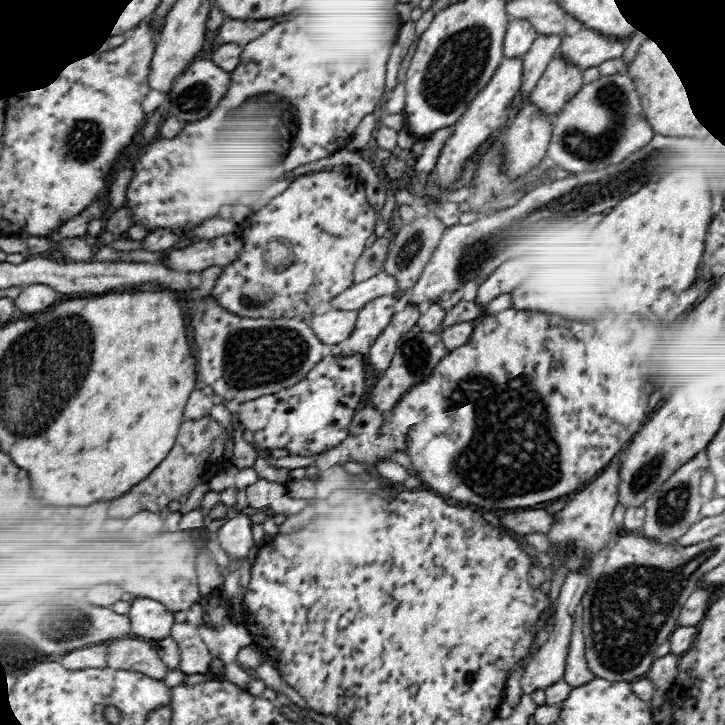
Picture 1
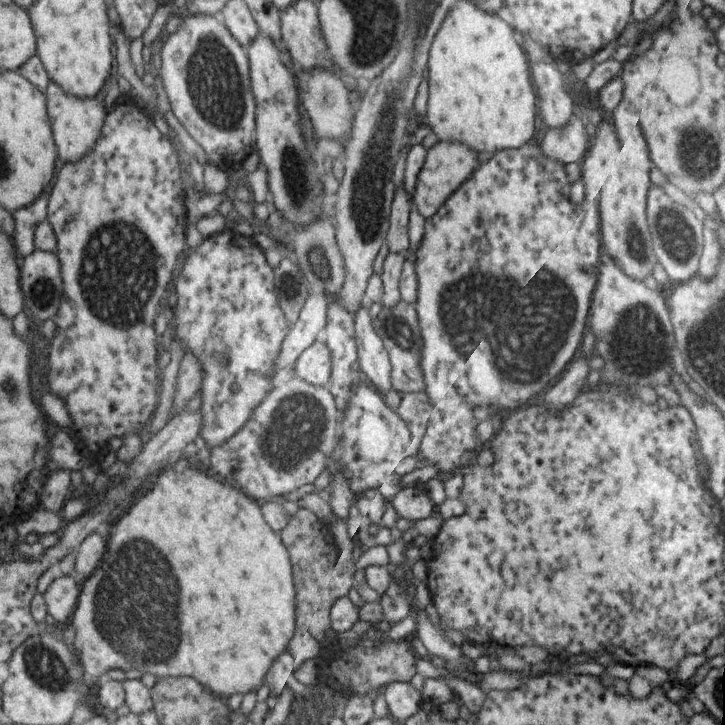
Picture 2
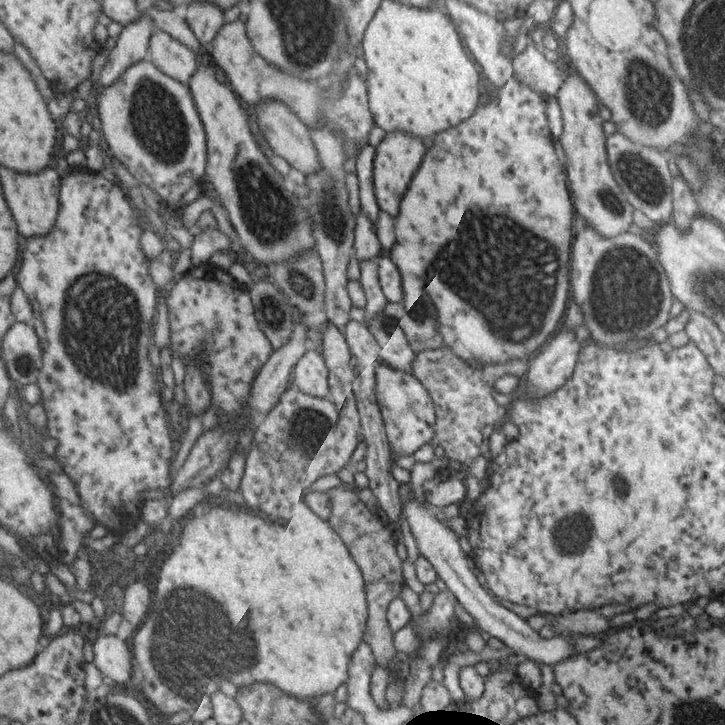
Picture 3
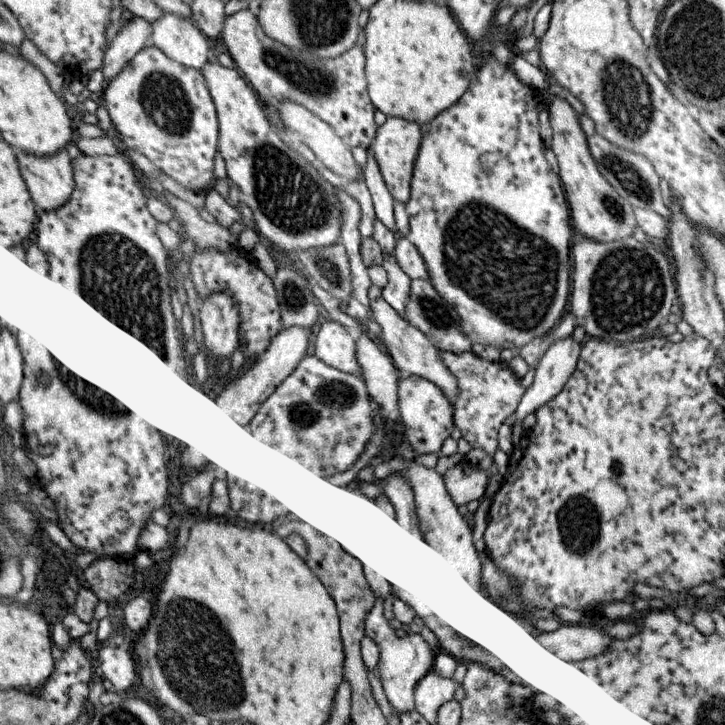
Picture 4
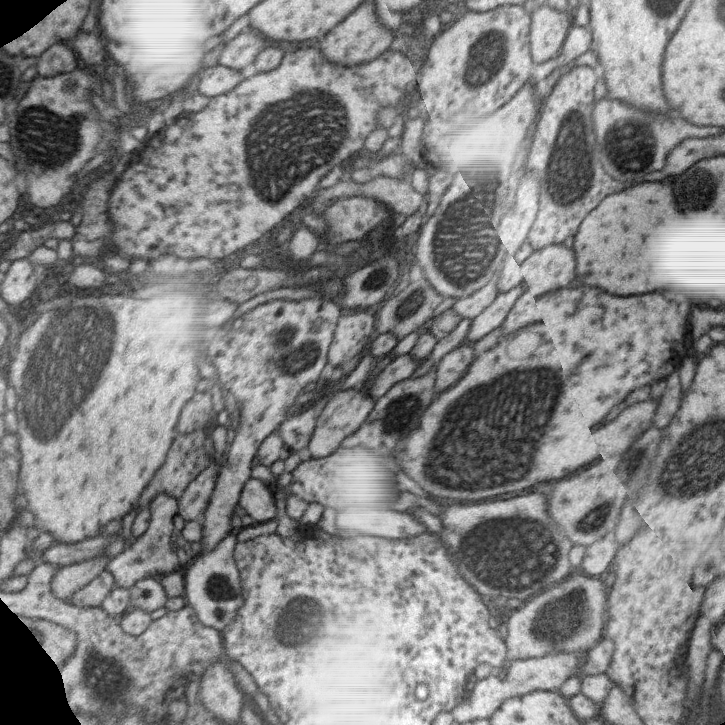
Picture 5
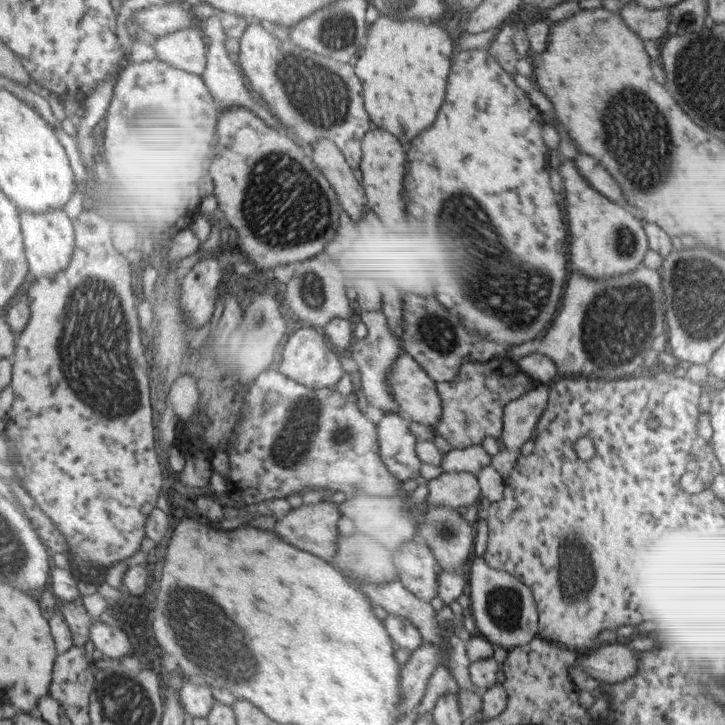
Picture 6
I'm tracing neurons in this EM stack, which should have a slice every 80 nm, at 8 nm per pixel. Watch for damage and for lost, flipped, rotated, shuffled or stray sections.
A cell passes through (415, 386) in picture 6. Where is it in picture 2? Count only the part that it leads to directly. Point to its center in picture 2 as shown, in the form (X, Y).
(371, 356)

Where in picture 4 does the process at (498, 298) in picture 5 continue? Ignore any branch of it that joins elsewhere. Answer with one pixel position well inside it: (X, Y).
(382, 202)

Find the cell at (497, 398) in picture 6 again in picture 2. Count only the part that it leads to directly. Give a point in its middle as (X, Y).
(450, 431)

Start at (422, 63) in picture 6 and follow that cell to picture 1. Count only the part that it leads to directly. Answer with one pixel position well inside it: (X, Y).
(646, 249)

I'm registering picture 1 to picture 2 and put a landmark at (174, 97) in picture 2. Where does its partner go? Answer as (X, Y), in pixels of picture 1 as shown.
(415, 50)

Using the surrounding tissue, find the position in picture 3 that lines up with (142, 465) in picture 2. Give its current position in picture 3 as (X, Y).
(167, 509)

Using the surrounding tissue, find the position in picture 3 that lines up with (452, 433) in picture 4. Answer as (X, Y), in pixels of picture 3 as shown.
(427, 438)

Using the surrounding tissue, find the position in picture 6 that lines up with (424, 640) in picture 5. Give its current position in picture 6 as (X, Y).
(648, 454)

